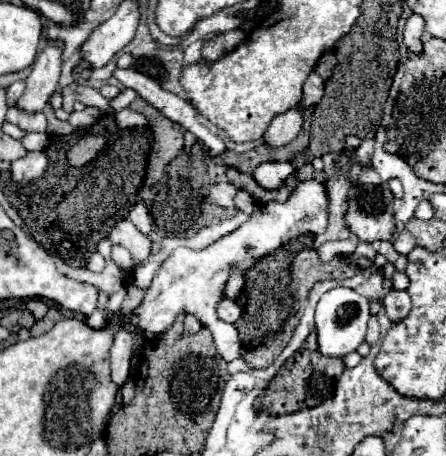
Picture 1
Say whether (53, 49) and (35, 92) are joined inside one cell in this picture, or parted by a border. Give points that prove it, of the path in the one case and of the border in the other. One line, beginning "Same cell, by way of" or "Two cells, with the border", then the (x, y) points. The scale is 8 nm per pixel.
Same cell, by way of (46, 77)

